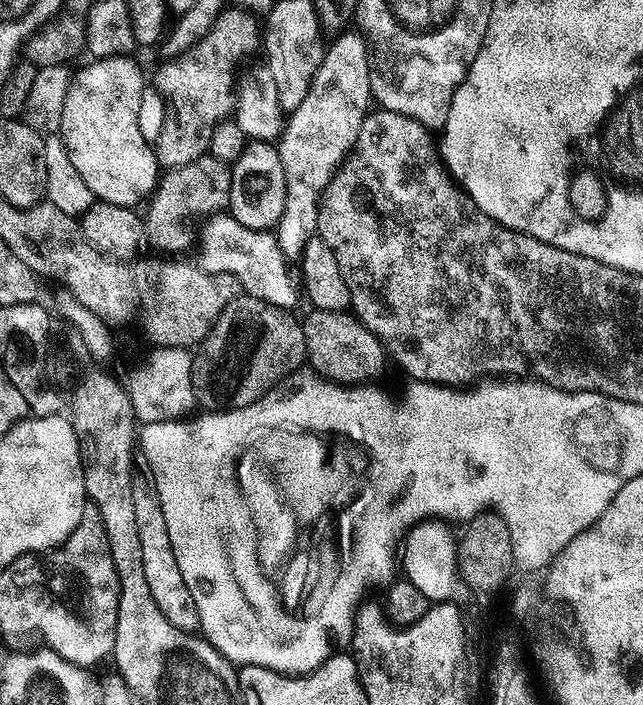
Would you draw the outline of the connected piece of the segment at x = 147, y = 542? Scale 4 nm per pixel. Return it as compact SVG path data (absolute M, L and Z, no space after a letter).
M140 478L133 481L132 497L134 498L134 519L137 520L138 538L141 539L142 570L145 571L146 582L149 583L150 594L158 602L158 608L174 626L193 632L200 627L198 610L192 604L190 590L186 590L186 581L182 578L182 570L178 570L178 558L174 558L174 546L170 546L170 534L163 517L161 504L149 483Z

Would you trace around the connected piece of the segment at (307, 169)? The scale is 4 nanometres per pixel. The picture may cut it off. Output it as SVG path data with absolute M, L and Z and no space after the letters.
M345 30L333 39L336 40L333 44L331 41L327 45L324 61L320 63L319 70L314 74L306 98L302 98L302 106L298 106L287 117L283 131L278 137L278 151L284 171L284 209L274 225L274 233L277 244L288 262L299 261L306 242L310 237L317 235L320 195L340 163L344 161L344 157L352 149L352 143L358 138L358 130L370 108L372 100L370 49L363 35L353 32Z

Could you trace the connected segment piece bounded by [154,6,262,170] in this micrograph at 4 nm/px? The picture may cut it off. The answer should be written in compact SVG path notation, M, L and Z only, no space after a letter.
M235 6L225 7L201 40L179 56L165 59L156 72L156 92L164 99L164 125L154 138L156 163L161 169L186 166L209 151L214 126L234 108L232 60L243 52L257 51L262 32L251 12Z

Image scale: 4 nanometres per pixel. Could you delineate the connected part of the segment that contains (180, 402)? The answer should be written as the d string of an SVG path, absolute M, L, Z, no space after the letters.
M154 346L150 350L139 360L126 382L137 421L146 425L187 417L197 405L192 382L193 353L189 349L166 346Z

